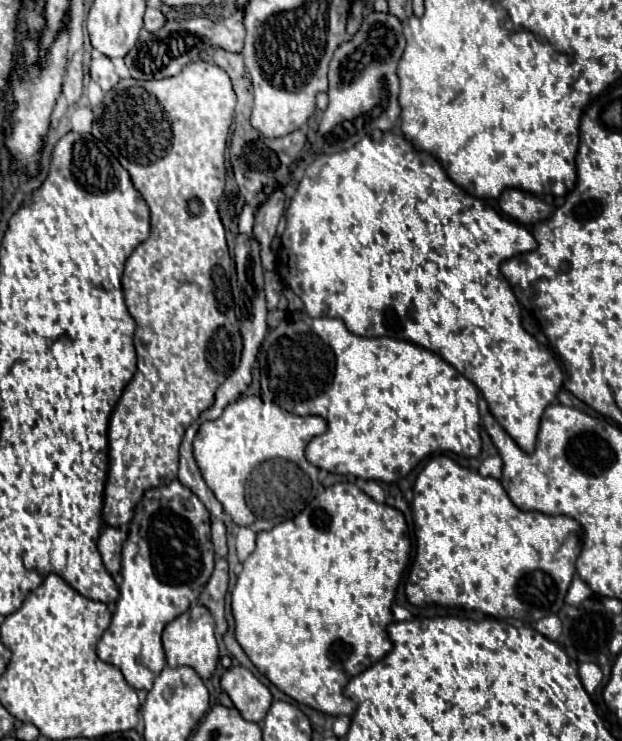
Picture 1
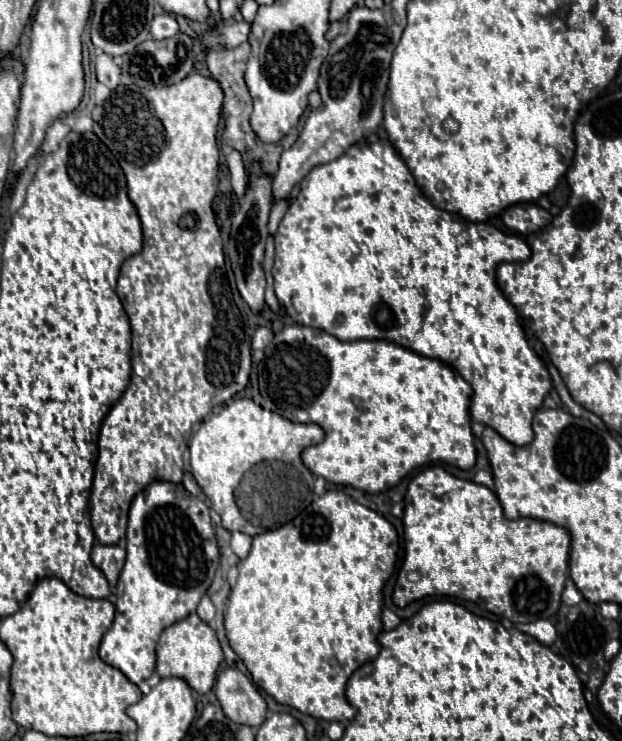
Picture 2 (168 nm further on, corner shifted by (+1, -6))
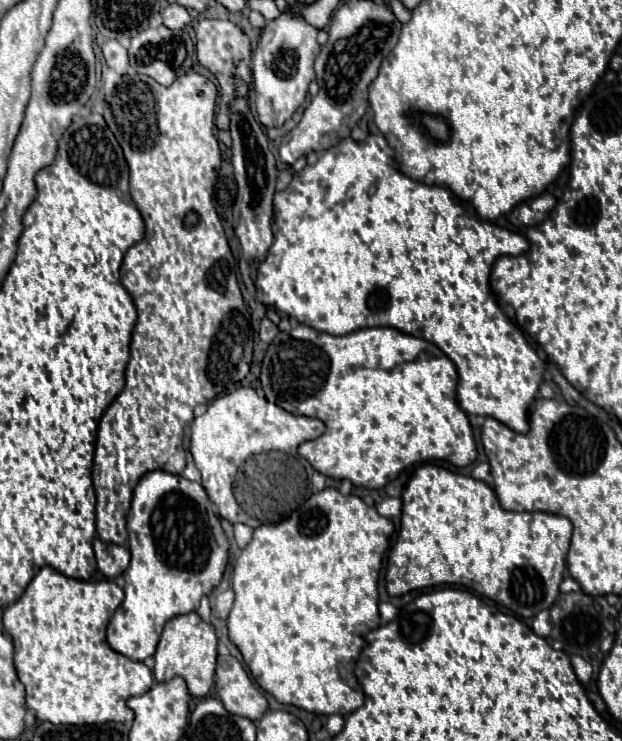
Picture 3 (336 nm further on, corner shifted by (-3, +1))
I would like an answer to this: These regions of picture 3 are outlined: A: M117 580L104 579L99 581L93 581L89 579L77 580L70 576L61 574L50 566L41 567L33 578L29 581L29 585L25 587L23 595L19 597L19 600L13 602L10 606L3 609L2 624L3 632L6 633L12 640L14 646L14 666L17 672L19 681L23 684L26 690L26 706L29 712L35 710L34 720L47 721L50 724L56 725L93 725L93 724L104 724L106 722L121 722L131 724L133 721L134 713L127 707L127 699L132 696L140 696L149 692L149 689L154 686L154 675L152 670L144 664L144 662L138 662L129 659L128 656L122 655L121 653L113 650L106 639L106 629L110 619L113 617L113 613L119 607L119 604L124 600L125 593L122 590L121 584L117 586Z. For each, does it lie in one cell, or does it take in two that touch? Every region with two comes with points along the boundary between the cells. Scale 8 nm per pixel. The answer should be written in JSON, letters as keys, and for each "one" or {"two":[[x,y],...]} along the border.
{"A":"one"}

